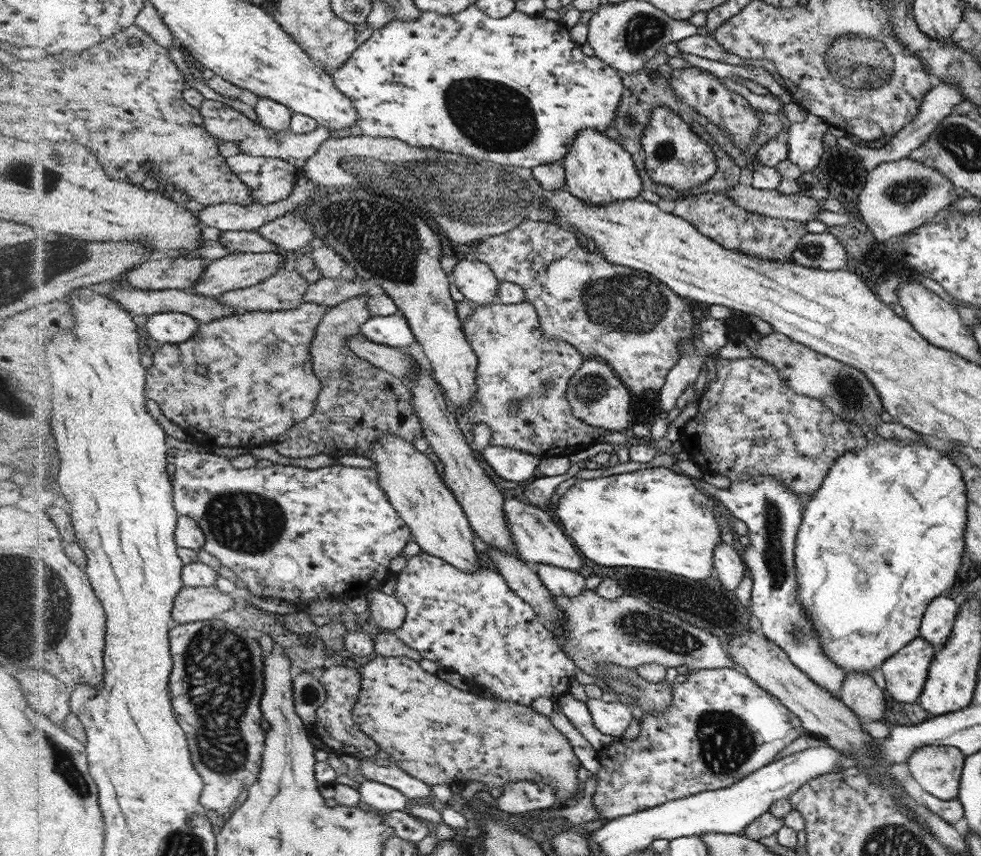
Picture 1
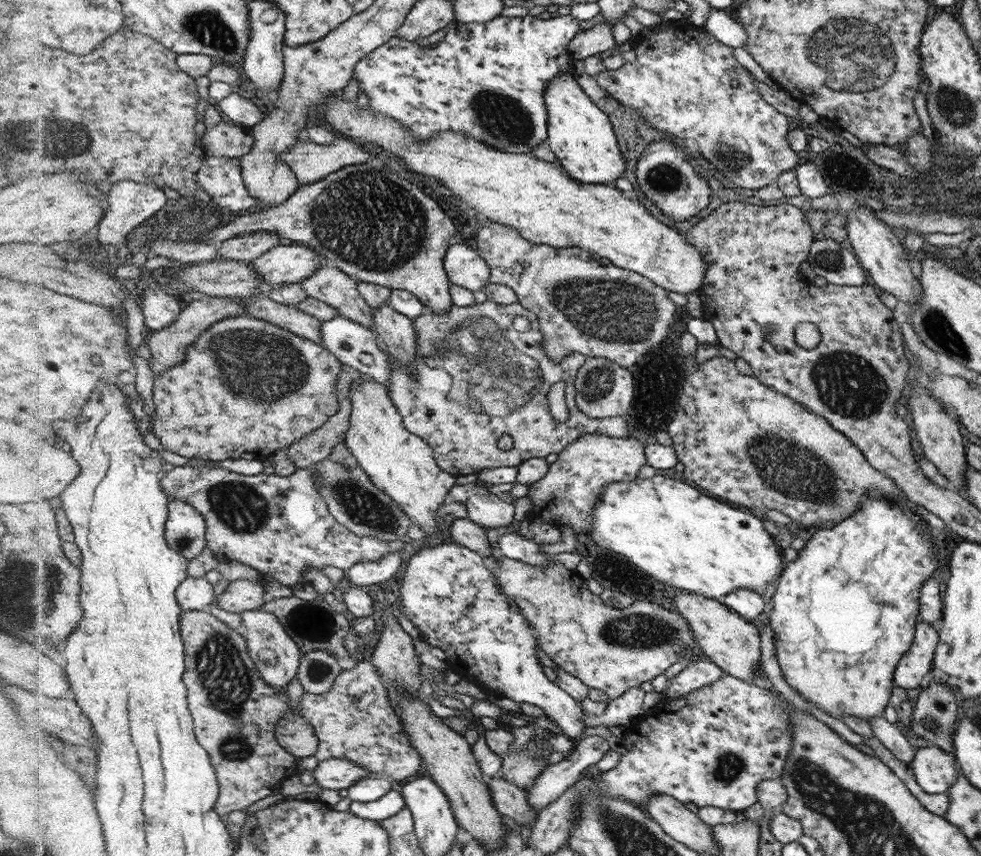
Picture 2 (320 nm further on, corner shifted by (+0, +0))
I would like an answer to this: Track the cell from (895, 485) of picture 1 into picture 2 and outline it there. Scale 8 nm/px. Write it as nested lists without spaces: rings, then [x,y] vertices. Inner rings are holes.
[[[866,496],[859,509],[852,516],[845,518],[838,524],[822,527],[816,531],[812,538],[806,542],[806,547],[798,551],[796,559],[785,566],[785,570],[777,582],[774,596],[771,598],[772,607],[768,611],[769,625],[772,628],[776,656],[782,676],[796,692],[800,693],[808,705],[813,702],[814,706],[820,710],[825,710],[834,718],[857,716],[868,721],[871,718],[879,717],[888,708],[892,686],[895,685],[894,680],[892,680],[894,670],[897,670],[901,658],[913,644],[917,622],[920,620],[919,598],[922,586],[927,578],[940,570],[938,546],[934,544],[930,528],[932,527],[922,518],[922,515],[917,513],[916,505],[912,505],[910,501],[907,504],[889,504],[881,498]]]

